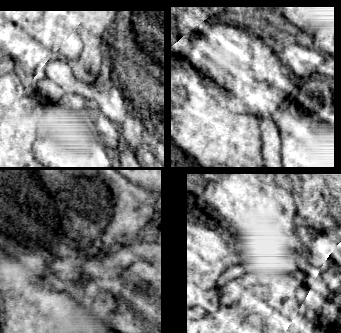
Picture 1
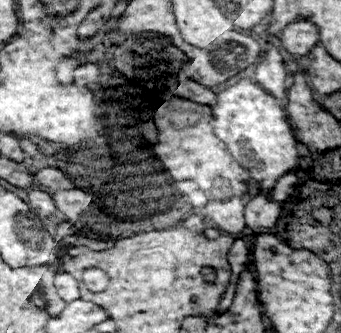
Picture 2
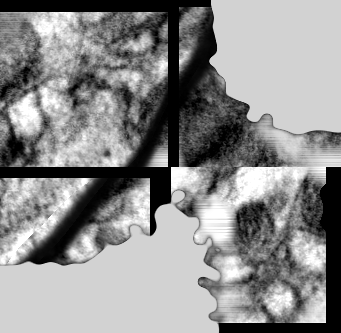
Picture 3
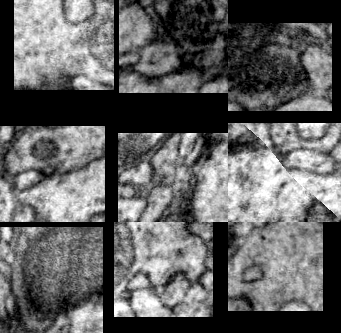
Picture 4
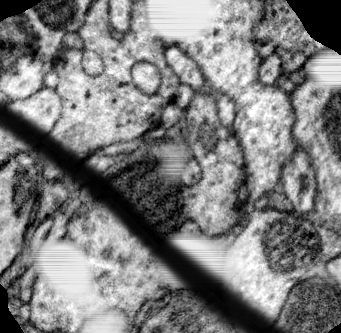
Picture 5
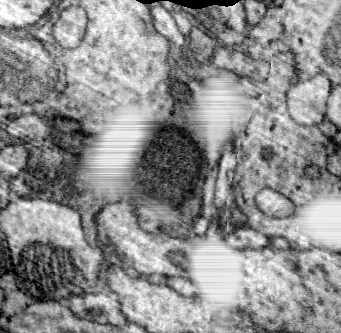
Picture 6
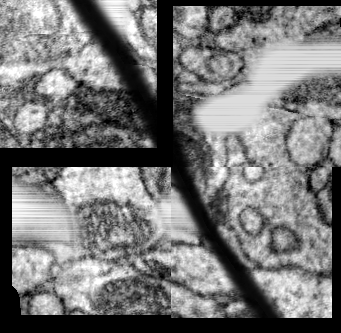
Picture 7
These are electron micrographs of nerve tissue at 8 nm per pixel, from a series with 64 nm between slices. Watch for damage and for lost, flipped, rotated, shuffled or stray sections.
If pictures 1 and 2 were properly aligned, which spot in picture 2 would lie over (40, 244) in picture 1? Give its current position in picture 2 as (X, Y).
(99, 102)

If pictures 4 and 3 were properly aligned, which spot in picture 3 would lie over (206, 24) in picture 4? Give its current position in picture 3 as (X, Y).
(268, 235)

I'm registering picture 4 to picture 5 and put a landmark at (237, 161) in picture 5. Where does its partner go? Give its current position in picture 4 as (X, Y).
(80, 161)

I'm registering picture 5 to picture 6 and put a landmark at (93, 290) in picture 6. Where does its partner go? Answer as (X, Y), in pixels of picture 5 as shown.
(281, 186)

